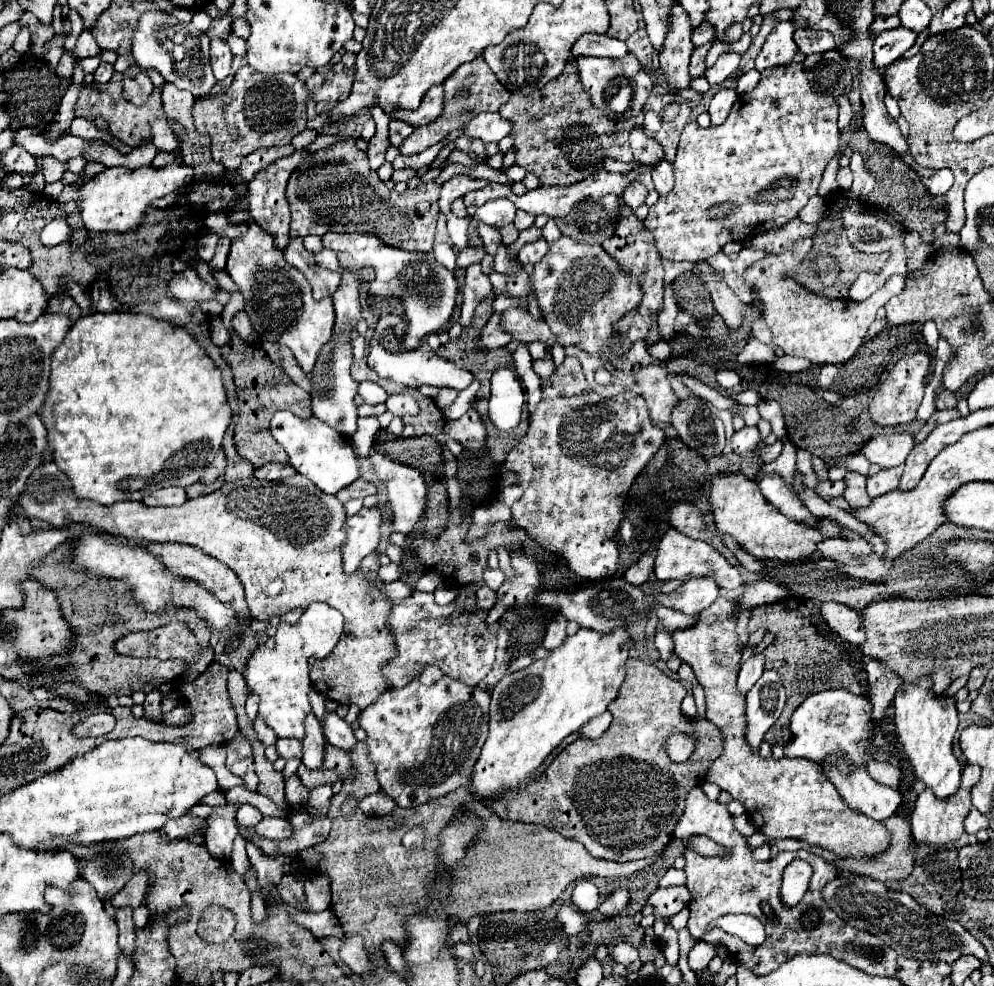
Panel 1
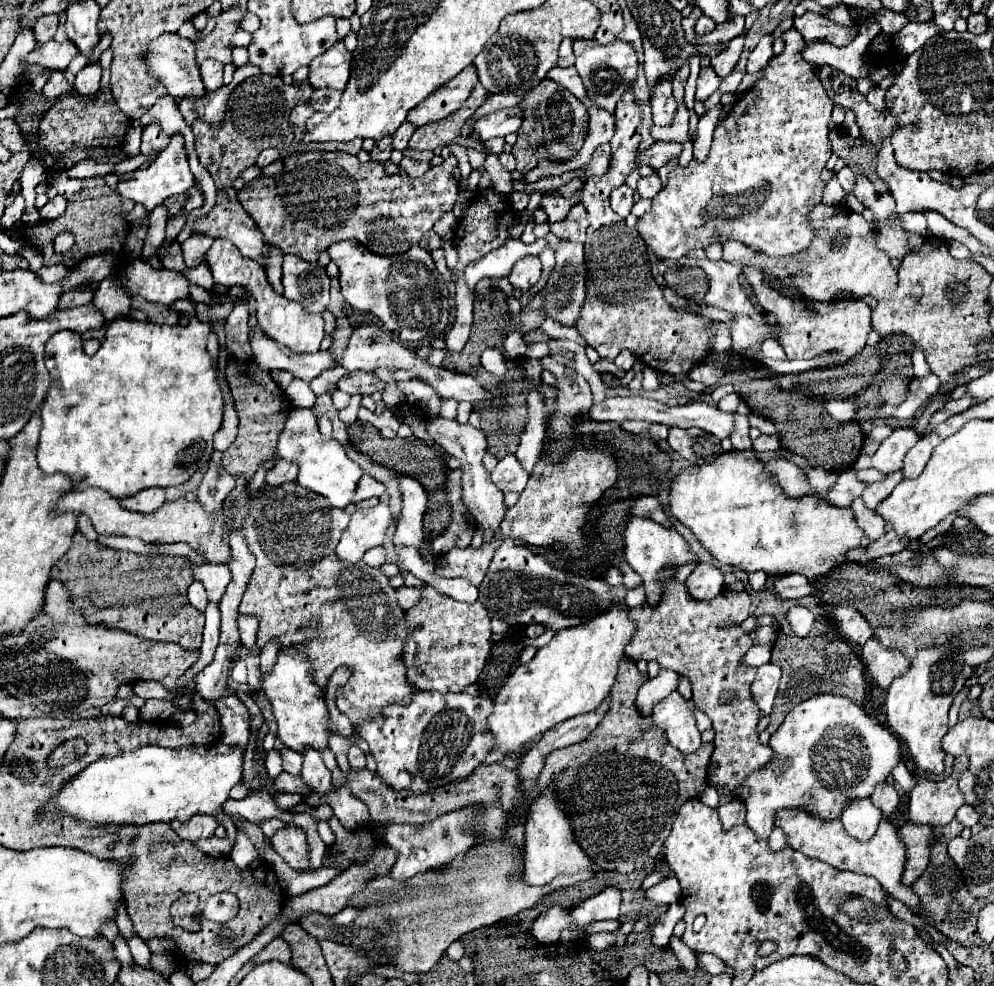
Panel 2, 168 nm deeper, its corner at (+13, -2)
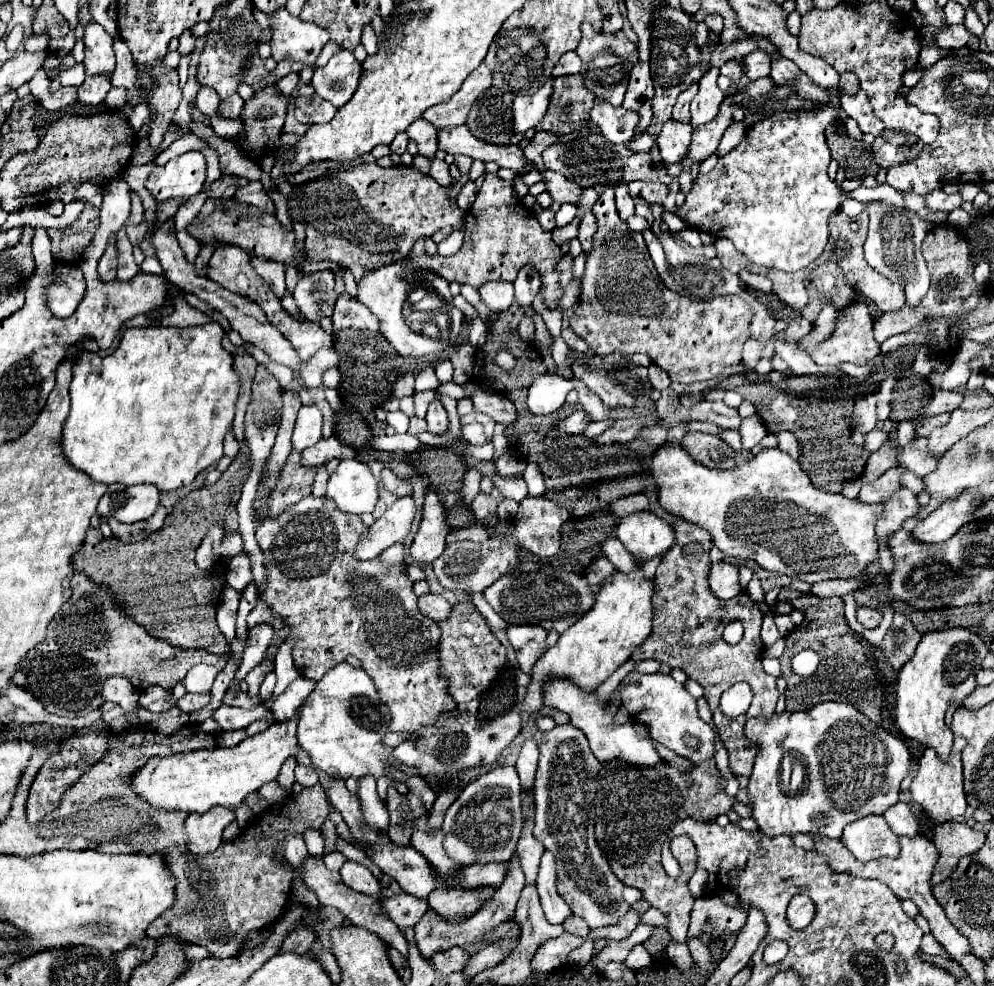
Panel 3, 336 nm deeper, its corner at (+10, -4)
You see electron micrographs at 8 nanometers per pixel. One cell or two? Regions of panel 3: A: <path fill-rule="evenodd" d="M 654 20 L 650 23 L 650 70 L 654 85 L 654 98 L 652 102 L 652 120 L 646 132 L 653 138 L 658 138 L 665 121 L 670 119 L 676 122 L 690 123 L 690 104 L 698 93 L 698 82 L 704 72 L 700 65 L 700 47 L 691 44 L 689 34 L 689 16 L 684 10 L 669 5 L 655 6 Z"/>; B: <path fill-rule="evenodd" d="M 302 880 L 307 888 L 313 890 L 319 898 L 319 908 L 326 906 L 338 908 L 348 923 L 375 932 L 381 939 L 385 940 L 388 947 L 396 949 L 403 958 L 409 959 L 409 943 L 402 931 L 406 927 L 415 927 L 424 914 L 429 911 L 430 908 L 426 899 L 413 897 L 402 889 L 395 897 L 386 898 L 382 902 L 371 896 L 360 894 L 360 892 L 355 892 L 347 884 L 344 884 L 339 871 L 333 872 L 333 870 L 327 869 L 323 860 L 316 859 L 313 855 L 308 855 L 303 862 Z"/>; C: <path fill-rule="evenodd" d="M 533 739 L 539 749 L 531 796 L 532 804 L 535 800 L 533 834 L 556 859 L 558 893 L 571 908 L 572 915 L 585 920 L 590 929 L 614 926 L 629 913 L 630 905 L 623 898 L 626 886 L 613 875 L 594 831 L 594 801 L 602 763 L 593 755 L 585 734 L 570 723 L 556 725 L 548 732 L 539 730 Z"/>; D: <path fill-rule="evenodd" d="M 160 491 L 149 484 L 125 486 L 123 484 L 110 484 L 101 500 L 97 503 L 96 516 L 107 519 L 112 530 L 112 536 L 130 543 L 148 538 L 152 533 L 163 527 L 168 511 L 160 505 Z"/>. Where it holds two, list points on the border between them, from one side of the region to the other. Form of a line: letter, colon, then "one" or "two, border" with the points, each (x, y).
A: two, border (697, 83), (692, 83), (676, 98), (671, 111), (672, 118)
B: two, border (381, 902), (381, 908), (401, 931)
C: one
D: two, border (160, 505), (148, 517), (139, 521), (124, 522), (112, 516), (106, 518)

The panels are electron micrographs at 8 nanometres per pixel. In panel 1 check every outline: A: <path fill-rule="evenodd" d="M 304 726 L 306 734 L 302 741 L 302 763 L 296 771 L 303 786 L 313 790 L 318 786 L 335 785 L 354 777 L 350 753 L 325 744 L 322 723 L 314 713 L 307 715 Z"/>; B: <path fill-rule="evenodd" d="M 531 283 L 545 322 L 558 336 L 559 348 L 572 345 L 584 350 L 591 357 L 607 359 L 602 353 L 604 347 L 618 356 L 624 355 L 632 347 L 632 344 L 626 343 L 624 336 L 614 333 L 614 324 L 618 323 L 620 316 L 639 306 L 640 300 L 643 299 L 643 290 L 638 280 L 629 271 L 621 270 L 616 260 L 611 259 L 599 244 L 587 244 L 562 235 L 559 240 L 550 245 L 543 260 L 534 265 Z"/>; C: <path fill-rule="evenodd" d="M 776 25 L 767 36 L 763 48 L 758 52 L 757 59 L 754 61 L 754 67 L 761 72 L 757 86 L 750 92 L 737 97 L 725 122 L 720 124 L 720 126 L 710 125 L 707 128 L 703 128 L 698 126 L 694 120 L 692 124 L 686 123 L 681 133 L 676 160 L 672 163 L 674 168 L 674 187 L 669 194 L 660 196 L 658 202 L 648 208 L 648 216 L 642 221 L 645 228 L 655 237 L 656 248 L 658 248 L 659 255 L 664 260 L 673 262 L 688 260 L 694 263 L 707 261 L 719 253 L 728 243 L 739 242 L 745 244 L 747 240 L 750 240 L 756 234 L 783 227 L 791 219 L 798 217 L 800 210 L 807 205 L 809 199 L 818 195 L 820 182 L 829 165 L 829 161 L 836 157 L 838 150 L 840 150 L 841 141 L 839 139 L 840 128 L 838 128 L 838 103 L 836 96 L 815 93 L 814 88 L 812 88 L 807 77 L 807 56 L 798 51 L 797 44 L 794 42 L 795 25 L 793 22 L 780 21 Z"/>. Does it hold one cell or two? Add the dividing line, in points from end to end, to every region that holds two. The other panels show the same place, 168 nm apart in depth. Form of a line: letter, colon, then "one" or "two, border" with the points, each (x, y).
A: two, border (326, 745), (323, 763), (318, 770), (311, 769), (301, 763)
B: one
C: two, border (798, 51), (787, 63), (766, 67), (761, 72)

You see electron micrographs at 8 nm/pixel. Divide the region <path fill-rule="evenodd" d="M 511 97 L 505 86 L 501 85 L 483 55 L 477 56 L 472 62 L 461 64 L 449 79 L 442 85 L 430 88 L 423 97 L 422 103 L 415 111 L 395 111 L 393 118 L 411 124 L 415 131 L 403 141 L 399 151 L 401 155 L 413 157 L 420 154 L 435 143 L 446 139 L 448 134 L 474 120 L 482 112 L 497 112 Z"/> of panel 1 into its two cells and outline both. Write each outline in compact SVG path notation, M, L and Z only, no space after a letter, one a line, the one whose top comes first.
M483 55L477 56L472 62L461 64L461 67L455 70L442 86L444 97L446 97L442 115L438 116L438 119L434 120L432 124L415 128L411 136L406 138L401 147L399 147L401 155L413 157L420 154L420 152L433 146L433 144L440 143L440 141L446 139L448 134L459 129L460 126L474 120L479 113L499 111L511 97L511 93L495 77L495 74L493 74L491 68L483 59Z
M442 85L430 88L422 103L415 111L395 111L393 118L411 124L413 128L423 127L442 115L446 97Z

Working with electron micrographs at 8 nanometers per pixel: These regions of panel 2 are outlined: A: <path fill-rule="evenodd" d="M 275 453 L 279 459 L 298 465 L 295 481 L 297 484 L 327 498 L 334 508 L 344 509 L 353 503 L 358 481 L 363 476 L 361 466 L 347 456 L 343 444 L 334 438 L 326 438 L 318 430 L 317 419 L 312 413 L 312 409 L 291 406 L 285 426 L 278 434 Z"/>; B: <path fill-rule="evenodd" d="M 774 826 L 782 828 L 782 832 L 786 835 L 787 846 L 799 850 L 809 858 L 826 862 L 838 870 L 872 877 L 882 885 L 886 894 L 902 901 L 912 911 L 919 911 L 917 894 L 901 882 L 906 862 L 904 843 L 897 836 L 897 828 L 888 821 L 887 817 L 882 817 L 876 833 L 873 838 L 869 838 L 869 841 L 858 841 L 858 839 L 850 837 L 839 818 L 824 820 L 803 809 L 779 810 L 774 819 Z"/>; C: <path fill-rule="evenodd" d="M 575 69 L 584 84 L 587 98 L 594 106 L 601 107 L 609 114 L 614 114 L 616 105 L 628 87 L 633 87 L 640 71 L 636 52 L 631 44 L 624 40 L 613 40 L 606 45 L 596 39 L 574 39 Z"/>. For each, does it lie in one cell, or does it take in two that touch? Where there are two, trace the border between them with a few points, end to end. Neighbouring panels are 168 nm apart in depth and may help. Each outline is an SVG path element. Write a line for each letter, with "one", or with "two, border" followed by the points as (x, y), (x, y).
A: one
B: one
C: one

